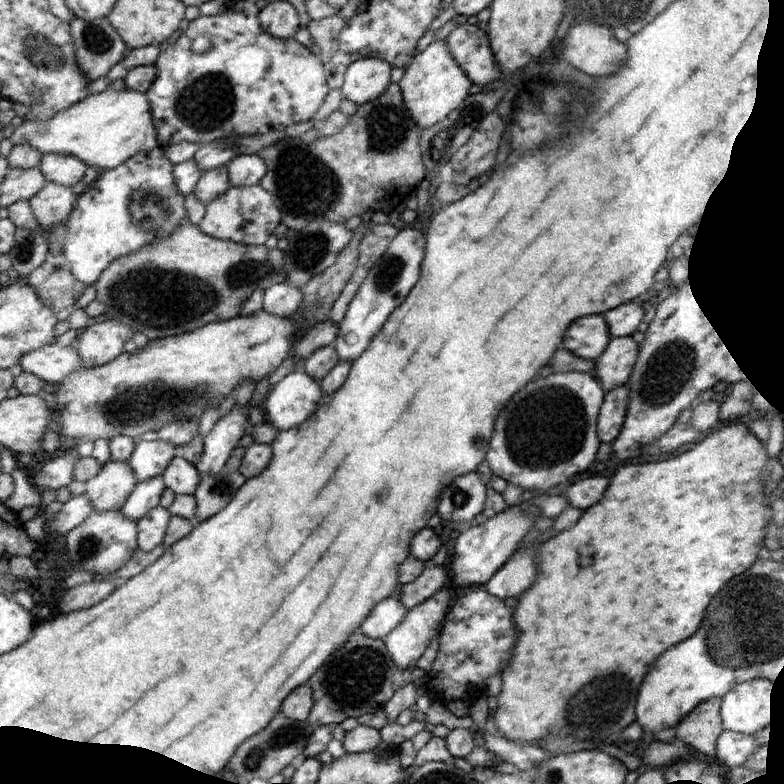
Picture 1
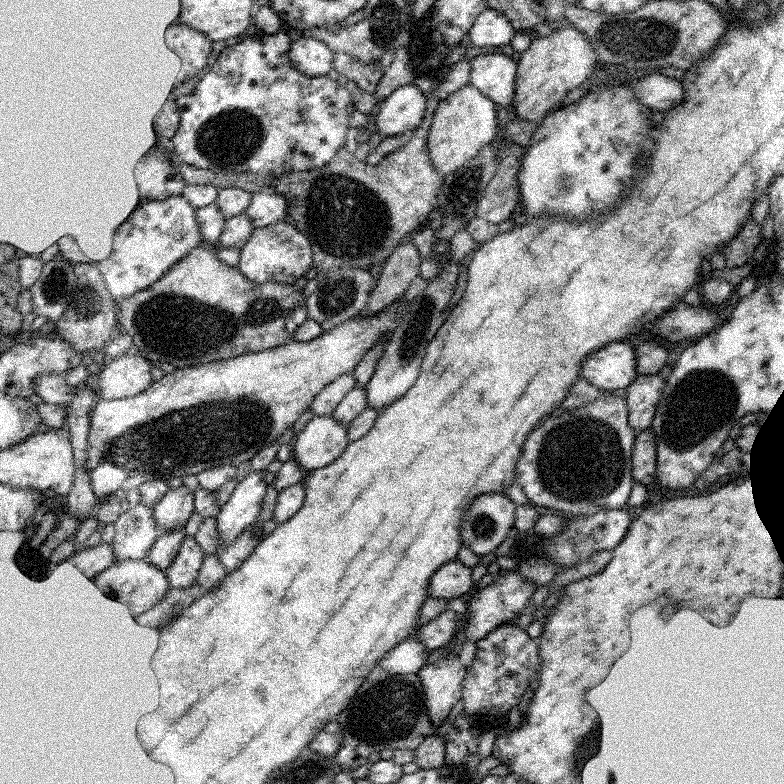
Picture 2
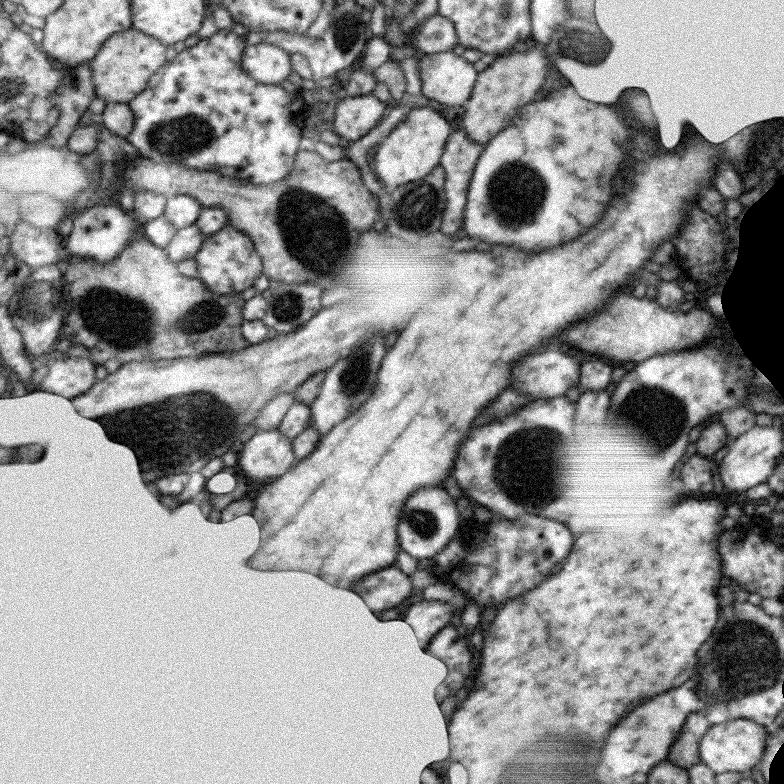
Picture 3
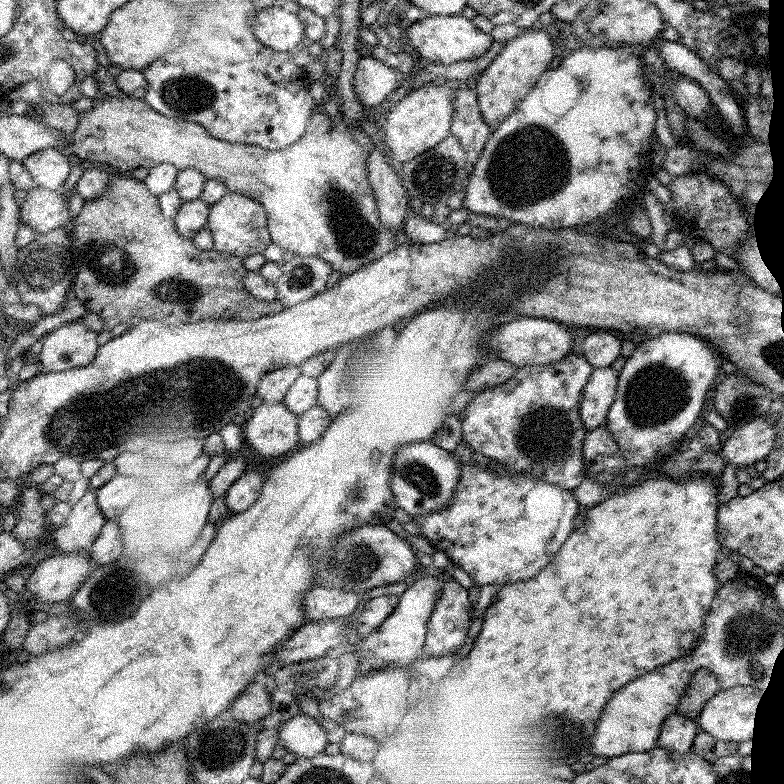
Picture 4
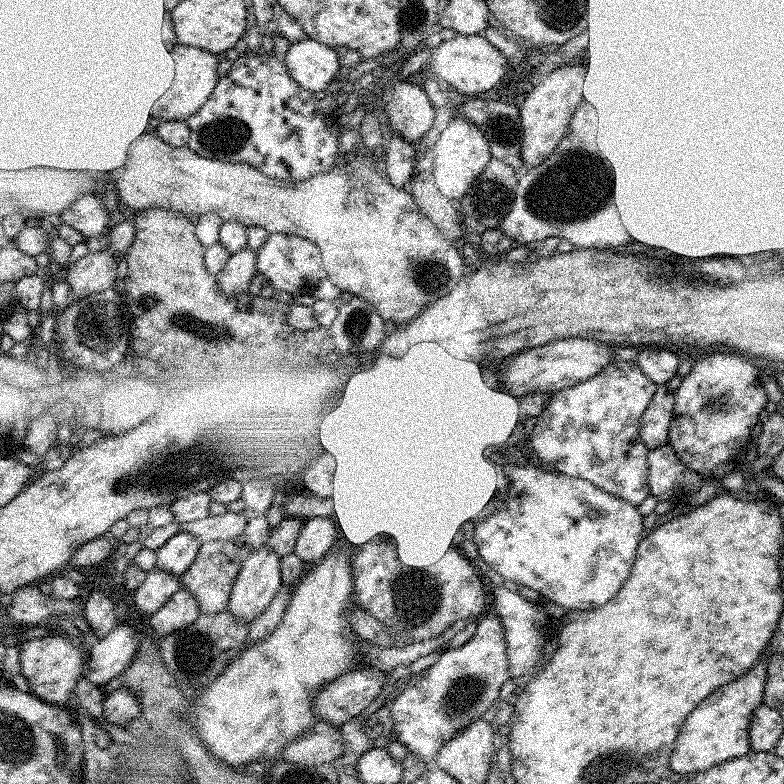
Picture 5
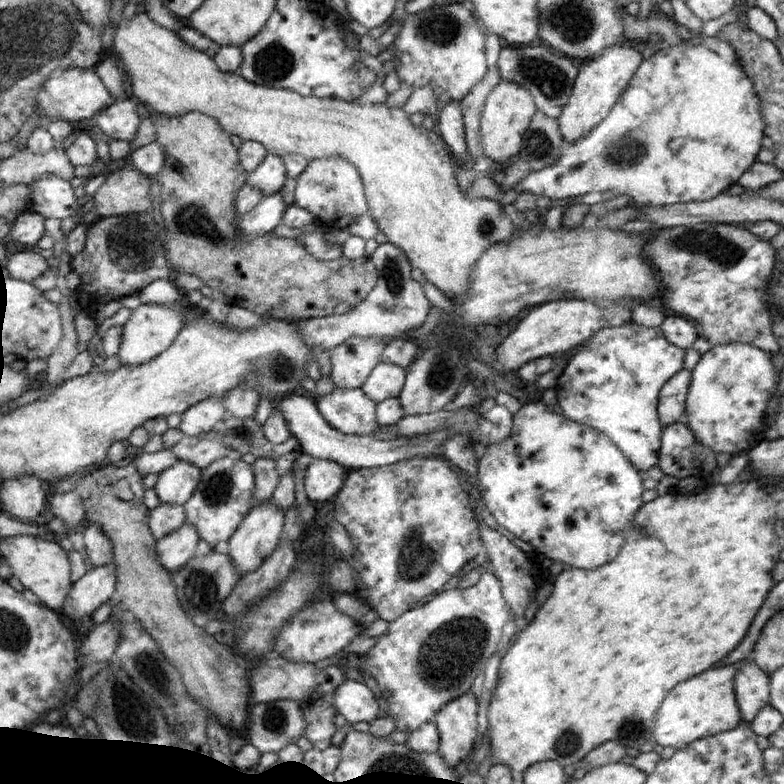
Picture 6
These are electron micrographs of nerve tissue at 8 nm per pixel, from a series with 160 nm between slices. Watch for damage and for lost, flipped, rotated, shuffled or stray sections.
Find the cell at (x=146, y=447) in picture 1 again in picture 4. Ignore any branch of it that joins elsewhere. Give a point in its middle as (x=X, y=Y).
(x=116, y=497)

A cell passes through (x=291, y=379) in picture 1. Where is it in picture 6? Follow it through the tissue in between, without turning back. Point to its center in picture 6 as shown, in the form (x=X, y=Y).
(x=349, y=411)

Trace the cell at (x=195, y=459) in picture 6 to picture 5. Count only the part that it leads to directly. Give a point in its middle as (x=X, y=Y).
(x=228, y=526)

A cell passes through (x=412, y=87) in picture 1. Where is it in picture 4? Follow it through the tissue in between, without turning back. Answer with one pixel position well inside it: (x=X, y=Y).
(x=419, y=121)

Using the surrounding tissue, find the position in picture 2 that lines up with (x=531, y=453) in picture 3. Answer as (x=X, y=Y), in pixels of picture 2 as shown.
(x=580, y=446)

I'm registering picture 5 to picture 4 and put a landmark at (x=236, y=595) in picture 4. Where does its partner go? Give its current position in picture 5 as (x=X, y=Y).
(x=316, y=631)

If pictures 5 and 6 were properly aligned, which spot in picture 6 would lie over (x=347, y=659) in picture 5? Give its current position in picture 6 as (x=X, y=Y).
(x=346, y=592)

